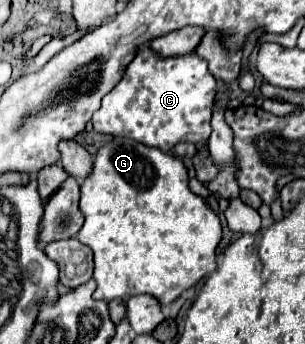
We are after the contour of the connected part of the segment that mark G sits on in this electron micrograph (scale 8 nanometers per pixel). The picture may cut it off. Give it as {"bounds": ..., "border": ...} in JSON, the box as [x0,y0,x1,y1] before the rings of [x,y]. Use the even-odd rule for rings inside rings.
{"bounds":[77,137,221,305],"border":[[[111,137],[97,149],[93,171],[81,183],[79,209],[85,223],[77,233],[77,239],[89,245],[95,255],[95,299],[127,301],[127,297],[147,293],[159,299],[161,305],[167,305],[217,267],[215,249],[221,241],[219,217],[209,209],[203,197],[191,193],[187,167],[173,153],[127,141],[127,137]]]}

